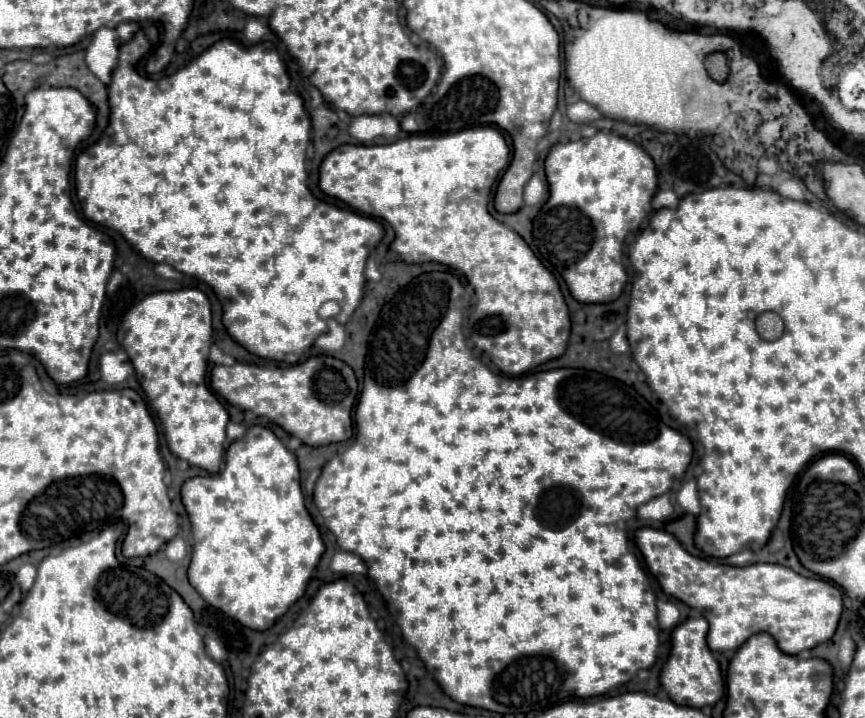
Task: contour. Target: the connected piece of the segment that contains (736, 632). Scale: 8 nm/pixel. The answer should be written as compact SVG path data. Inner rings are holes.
M641 528L635 540L661 588L707 616L707 644L711 650L737 650L749 636L769 632L785 654L799 654L801 650L811 650L831 640L837 630L843 596L835 584L823 578L807 578L781 564L749 564L737 568L707 562L691 556L681 542L665 530Z

